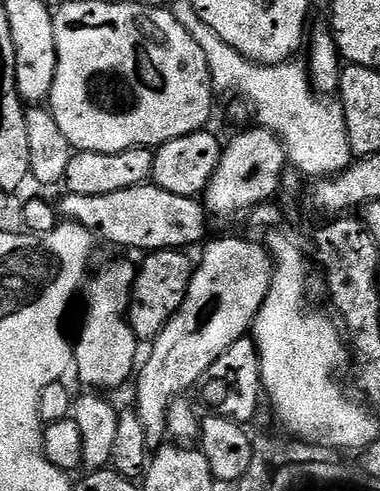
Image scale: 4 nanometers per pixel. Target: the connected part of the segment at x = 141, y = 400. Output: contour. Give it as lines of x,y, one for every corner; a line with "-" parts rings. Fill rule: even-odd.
239,236
213,240
202,249
203,257
194,265
185,298
150,345
151,357
142,361
134,381
133,410
141,418
141,426
145,426
145,442
151,450
158,449
168,439
169,406
177,397
190,393
190,388
192,391
198,385
201,374
233,342
244,339
252,331
255,315
271,289
273,261
262,243
254,244

